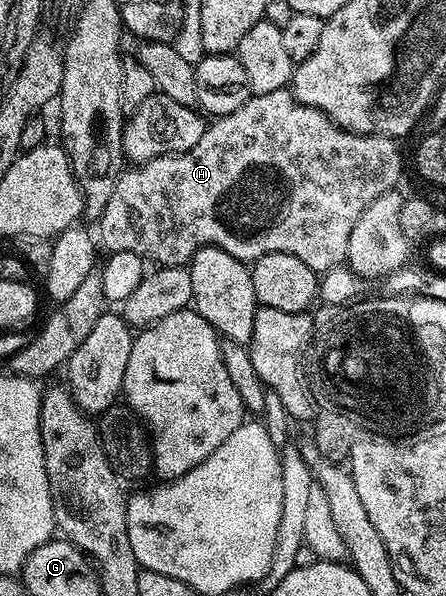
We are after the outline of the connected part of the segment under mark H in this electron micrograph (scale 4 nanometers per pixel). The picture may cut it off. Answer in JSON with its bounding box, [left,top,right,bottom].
[96,89,402,273]

